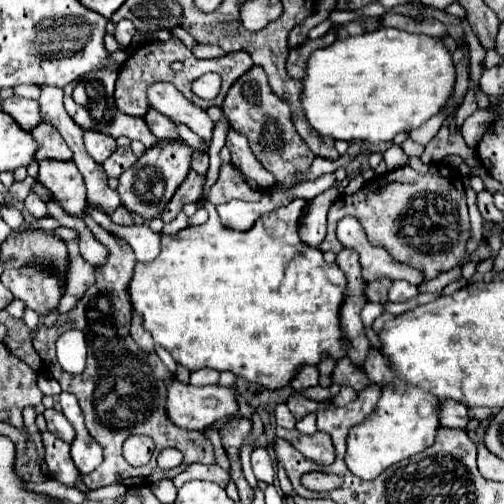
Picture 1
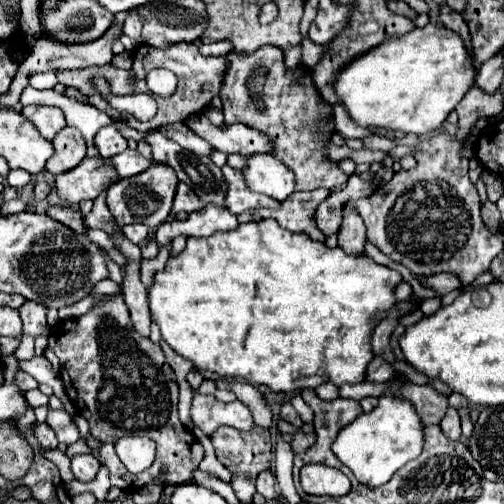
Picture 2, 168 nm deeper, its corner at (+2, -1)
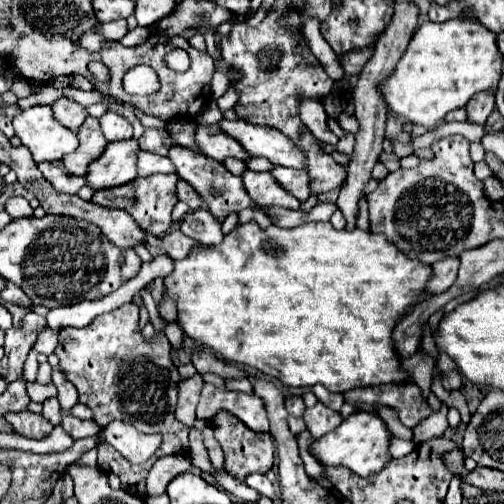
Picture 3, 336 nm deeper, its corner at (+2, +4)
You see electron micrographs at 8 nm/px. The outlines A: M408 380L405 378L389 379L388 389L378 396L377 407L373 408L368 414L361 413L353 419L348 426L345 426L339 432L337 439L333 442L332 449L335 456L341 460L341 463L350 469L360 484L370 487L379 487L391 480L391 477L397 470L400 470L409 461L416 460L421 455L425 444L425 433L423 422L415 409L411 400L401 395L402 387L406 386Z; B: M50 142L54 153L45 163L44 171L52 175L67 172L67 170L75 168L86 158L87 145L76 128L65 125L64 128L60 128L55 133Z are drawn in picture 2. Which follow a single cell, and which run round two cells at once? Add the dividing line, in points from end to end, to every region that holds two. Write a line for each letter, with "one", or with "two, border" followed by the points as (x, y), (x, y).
A: one
B: one

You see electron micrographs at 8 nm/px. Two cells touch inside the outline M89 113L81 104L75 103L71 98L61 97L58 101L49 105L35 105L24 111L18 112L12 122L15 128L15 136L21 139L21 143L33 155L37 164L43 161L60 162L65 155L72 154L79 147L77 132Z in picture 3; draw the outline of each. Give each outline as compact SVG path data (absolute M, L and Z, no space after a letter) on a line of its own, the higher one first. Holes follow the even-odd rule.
M61 97L58 101L50 105L56 119L61 124L65 124L71 131L76 132L84 126L84 121L88 119L89 113L81 104L75 103L71 98Z
M35 105L18 112L13 120L15 136L33 155L37 164L60 162L79 147L77 132L71 131L54 116L49 105Z

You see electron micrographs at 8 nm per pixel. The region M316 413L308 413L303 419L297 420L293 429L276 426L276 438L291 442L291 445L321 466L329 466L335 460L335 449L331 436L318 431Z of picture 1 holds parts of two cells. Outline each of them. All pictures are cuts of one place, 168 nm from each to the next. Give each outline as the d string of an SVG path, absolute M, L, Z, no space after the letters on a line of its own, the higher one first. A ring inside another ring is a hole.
M308 413L307 416L303 417L303 419L297 420L295 423L295 429L301 431L301 433L305 433L305 435L312 435L317 429L317 421L316 421L316 413Z
M276 426L276 438L291 442L297 451L306 456L306 459L321 466L329 466L335 460L335 449L328 433L316 431L312 435L305 435L295 428L284 429Z

